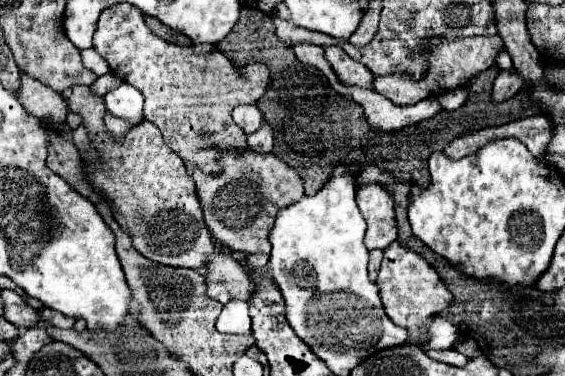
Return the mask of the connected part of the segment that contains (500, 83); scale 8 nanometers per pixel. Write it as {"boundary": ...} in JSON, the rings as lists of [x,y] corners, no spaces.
{"boundary":[[[500,71],[500,75],[494,81],[492,97],[494,97],[494,101],[500,103],[500,101],[506,101],[506,99],[514,97],[522,87],[524,87],[524,79],[518,73]]]}

